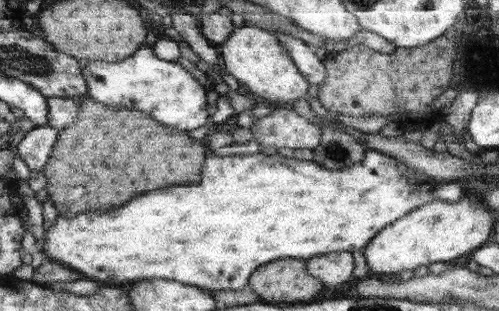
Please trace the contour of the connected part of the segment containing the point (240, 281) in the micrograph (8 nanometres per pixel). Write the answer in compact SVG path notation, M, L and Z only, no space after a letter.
M367 149L365 153L365 159L363 159L361 163L355 163L355 165L351 165L351 167L345 167L345 169L342 170L327 169L326 167L319 165L317 162L288 158L279 153L276 153L274 156L265 155L263 153L257 153L257 155L230 155L223 157L209 155L209 157L206 159L205 167L202 171L202 179L203 181L201 181L199 185L173 185L173 187L167 187L167 189L155 189L155 191L149 191L149 193L145 193L145 195L139 195L139 197L131 199L131 201L129 201L127 205L123 205L123 207L119 207L119 209L111 209L111 211L89 211L89 213L81 213L81 215L77 215L77 217L60 216L59 219L56 220L56 223L54 223L52 227L50 227L49 231L45 230L46 235L43 241L41 241L41 247L39 247L39 250L42 250L42 254L44 255L46 260L61 263L62 265L69 267L69 269L71 270L78 271L78 273L81 273L81 275L83 275L85 279L94 280L102 285L116 286L122 288L125 291L127 291L127 289L129 289L131 285L137 282L147 282L157 279L167 279L179 283L189 283L189 285L202 288L207 292L224 290L241 291L249 289L248 287L250 280L252 279L253 273L257 271L257 268L278 261L279 259L307 259L309 261L312 258L334 252L353 252L357 251L358 249L365 250L374 241L374 239L379 236L379 233L381 233L381 231L384 231L387 227L393 225L393 223L398 222L399 219L410 215L411 212L415 211L415 209L427 203L431 203L433 202L433 200L437 200L437 198L433 196L433 191L435 191L435 187L439 185L439 183L435 181L433 177L425 175L423 171L419 171L419 169L415 169L415 167L409 167L409 165L407 165L405 161L401 161L401 159L391 157L391 155L385 155L385 153L381 151L375 151L371 149Z

